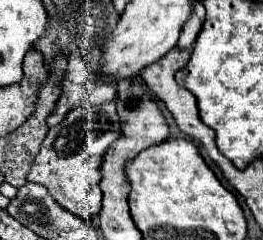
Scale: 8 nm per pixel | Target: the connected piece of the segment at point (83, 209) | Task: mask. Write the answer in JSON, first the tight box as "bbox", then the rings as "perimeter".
{"bbox":[26,101,120,223],"perimeter":[[[116,101],[100,107],[74,107],[60,125],[50,127],[26,181],[44,185],[60,207],[82,217],[86,223],[94,223],[102,209],[102,191],[98,185],[102,155],[118,137],[120,121],[116,115]]]}

